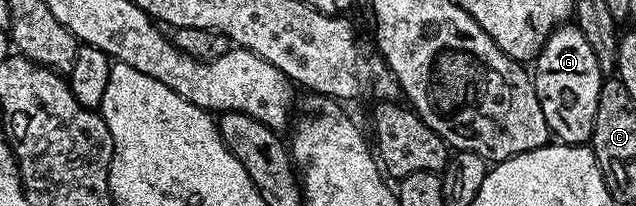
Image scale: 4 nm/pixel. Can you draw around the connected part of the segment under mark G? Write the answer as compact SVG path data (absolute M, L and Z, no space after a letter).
M574 24L557 26L551 36L544 42L539 54L534 59L534 81L538 104L542 104L542 116L546 116L546 124L553 135L556 134L561 143L578 146L587 143L592 137L594 128L594 112L598 110L598 92L602 75L600 65L594 56L594 48L586 44L586 36Z

